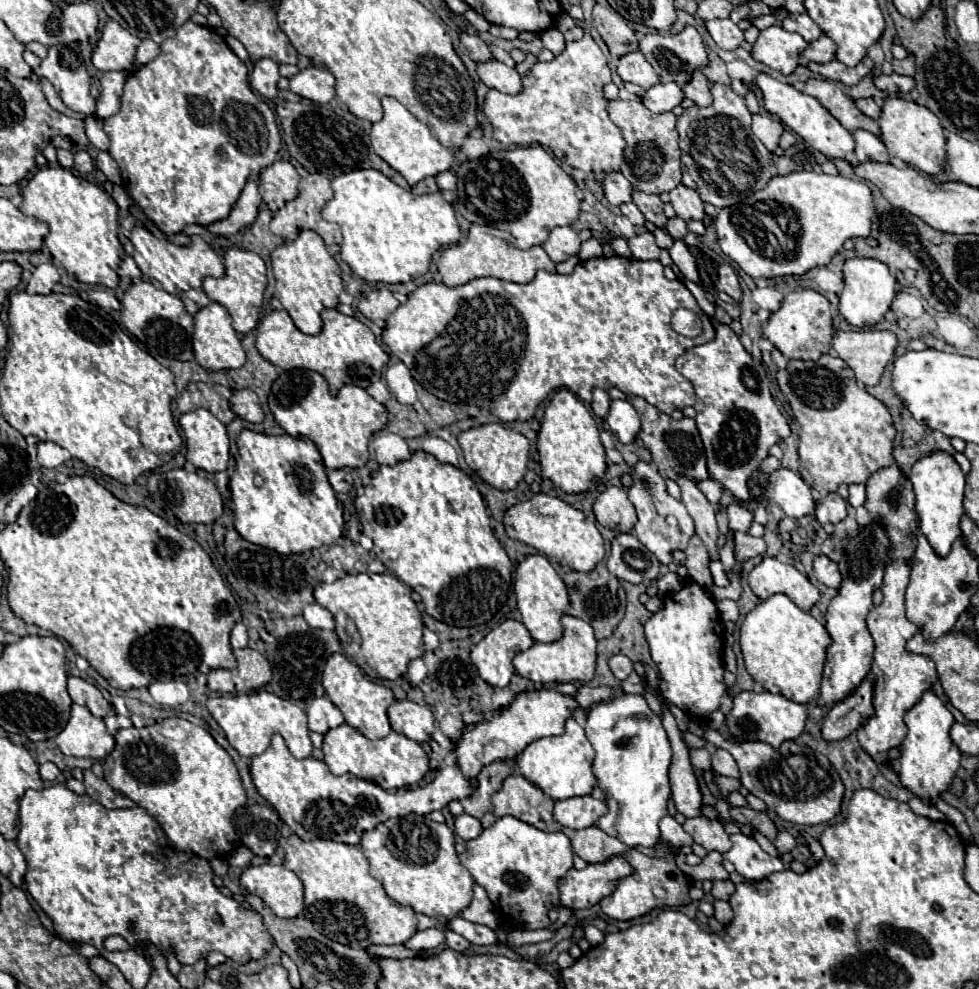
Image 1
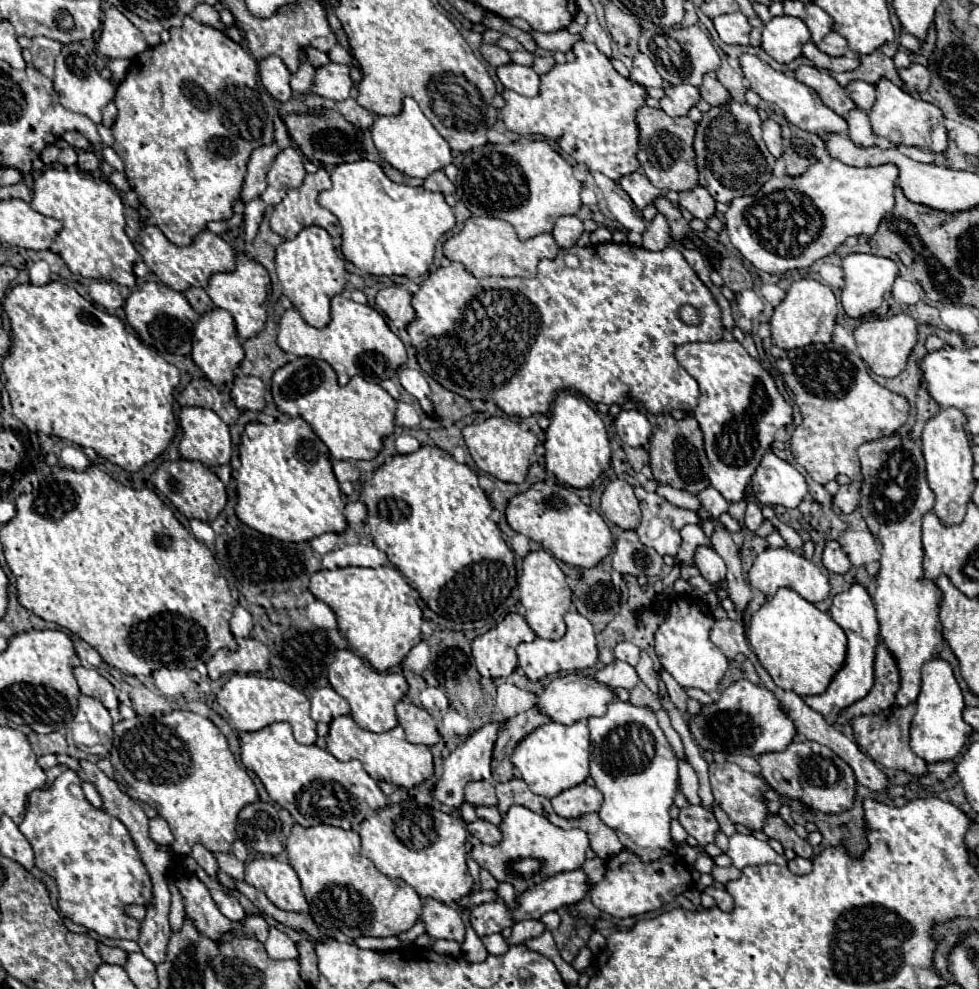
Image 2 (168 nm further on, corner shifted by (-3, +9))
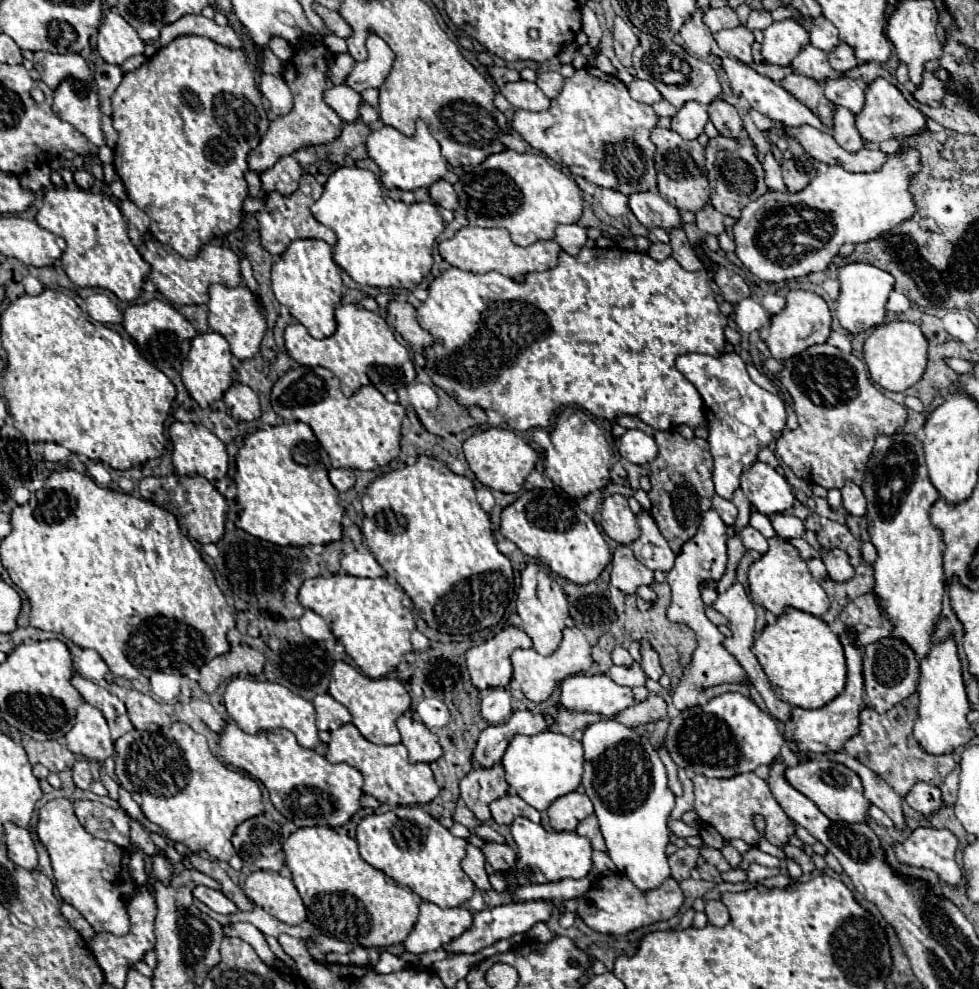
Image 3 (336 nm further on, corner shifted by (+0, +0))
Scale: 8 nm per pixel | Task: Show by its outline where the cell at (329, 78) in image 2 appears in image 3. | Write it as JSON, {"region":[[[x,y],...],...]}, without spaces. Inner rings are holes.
{"region":[[[370,36],[366,40],[366,48],[368,60],[358,62],[346,80],[346,84],[358,92],[366,88],[380,88],[384,84],[384,78],[390,74],[394,62],[390,46],[380,36]]]}

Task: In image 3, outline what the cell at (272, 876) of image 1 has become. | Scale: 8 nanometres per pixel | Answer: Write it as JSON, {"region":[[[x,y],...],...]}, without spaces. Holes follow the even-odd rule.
{"region":[[[252,872],[244,884],[244,894],[284,924],[296,926],[306,920],[306,908],[294,882],[278,872]]]}

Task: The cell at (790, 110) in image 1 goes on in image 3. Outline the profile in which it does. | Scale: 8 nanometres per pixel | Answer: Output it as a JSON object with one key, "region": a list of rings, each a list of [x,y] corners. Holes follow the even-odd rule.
{"region":[[[732,56],[722,58],[722,68],[724,68],[726,76],[728,76],[728,82],[730,82],[732,92],[738,94],[738,96],[742,96],[742,98],[746,98],[748,104],[750,104],[754,110],[758,110],[760,114],[768,116],[768,118],[774,120],[774,122],[780,122],[780,124],[784,124],[784,126],[790,126],[790,128],[810,124],[810,126],[814,126],[814,128],[818,128],[818,130],[822,130],[822,132],[828,132],[828,128],[826,128],[802,102],[798,102],[792,94],[788,94],[780,84],[776,84],[776,82],[772,82],[770,78],[758,74],[756,70],[752,70],[750,66],[742,64],[740,60],[736,60],[736,58],[732,58]]]}

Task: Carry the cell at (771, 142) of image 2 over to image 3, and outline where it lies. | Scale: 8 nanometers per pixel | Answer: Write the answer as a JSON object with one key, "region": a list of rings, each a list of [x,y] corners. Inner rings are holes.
{"region":[[[766,154],[764,158],[764,180],[768,190],[776,190],[776,192],[786,192],[786,184],[782,182],[782,172],[780,172],[780,164],[776,162],[776,158],[772,154]]]}

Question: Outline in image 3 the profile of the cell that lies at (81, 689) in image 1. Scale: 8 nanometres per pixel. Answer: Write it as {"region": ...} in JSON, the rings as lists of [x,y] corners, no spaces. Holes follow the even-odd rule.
{"region":[[[74,674],[72,684],[88,704],[92,704],[94,708],[98,708],[104,714],[104,718],[108,722],[116,718],[116,708],[112,706],[112,694],[106,688],[102,688],[102,686],[94,684],[92,680],[86,680],[86,678],[78,676],[78,674]]]}

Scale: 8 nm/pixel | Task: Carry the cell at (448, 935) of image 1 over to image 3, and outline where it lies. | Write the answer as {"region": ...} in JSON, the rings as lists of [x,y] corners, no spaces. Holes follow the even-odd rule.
{"region":[[[422,902],[420,916],[414,930],[404,940],[404,950],[410,954],[424,954],[446,946],[472,926],[472,912],[458,908],[440,908],[432,902]]]}

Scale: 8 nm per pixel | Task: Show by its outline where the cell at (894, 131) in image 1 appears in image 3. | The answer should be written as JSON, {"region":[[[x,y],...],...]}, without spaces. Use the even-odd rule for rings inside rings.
{"region":[[[884,78],[874,80],[866,90],[866,104],[860,114],[856,114],[856,128],[864,142],[884,142],[890,138],[904,138],[916,132],[922,132],[926,128],[926,118],[920,110],[908,104],[908,100],[902,96],[902,92],[890,84]]]}

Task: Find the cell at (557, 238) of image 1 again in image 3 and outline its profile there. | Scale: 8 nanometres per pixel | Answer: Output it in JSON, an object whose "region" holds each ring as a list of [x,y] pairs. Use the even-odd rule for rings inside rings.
{"region":[[[564,224],[556,228],[556,238],[554,238],[564,252],[568,252],[570,256],[576,256],[580,252],[580,248],[586,244],[588,236],[586,236],[586,228],[578,226],[578,224]]]}

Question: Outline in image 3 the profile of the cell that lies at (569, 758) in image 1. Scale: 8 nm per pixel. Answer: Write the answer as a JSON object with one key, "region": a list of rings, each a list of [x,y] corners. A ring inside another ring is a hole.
{"region":[[[550,730],[534,736],[514,736],[502,756],[506,782],[536,810],[546,810],[556,798],[574,792],[580,786],[582,762],[582,744],[570,736]]]}

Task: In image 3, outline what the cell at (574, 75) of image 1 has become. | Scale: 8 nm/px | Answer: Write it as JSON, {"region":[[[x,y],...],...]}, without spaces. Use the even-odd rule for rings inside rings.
{"region":[[[592,66],[576,70],[576,74],[566,80],[562,92],[558,94],[558,98],[552,100],[552,106],[546,112],[520,110],[512,120],[514,130],[518,130],[518,134],[532,148],[544,152],[548,158],[568,168],[574,176],[584,176],[588,182],[596,186],[612,188],[626,196],[656,190],[656,168],[654,168],[656,146],[652,146],[650,140],[650,134],[656,128],[656,124],[658,116],[652,110],[652,106],[632,100],[628,88],[616,76],[604,74]]]}

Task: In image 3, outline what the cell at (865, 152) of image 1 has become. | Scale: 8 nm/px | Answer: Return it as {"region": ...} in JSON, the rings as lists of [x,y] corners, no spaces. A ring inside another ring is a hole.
{"region":[[[844,106],[836,108],[832,136],[848,152],[858,152],[864,146],[864,140],[860,138],[860,132],[856,130],[856,124],[854,124],[854,114]]]}

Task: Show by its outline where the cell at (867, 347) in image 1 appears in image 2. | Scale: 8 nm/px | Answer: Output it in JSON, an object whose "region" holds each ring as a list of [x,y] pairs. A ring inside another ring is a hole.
{"region":[[[905,313],[887,319],[871,319],[871,321],[863,321],[853,331],[853,339],[855,339],[855,353],[869,365],[869,369],[875,375],[895,377],[903,371],[905,361],[917,341],[917,323],[913,321],[913,317]]]}

